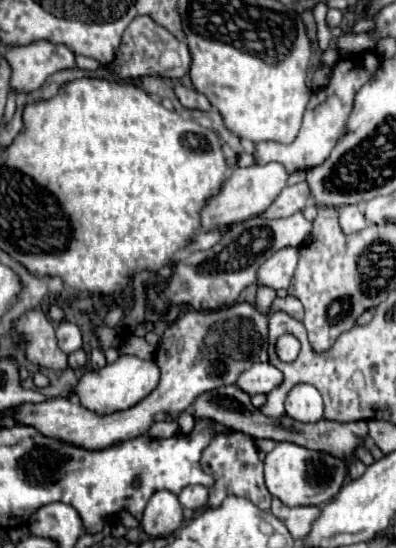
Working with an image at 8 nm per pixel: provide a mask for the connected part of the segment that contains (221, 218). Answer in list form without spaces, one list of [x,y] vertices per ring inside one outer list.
[[[270,162],[270,164],[264,164],[264,166],[254,164],[254,166],[248,166],[248,168],[232,170],[232,174],[224,182],[222,190],[214,198],[210,198],[208,204],[202,210],[202,232],[212,230],[218,224],[220,226],[234,224],[234,222],[242,222],[242,220],[248,220],[252,216],[262,214],[278,198],[278,194],[286,186],[288,178],[290,178],[290,172],[278,162]]]

